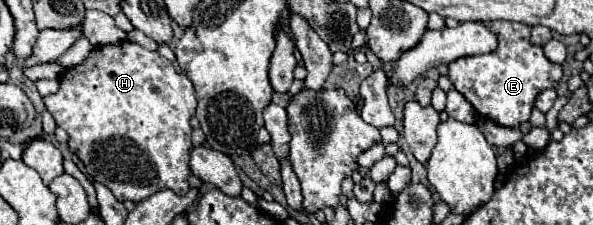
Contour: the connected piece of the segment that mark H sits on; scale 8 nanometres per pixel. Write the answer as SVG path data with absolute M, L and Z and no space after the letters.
M128 40L96 46L82 64L66 68L60 76L58 92L44 96L42 100L56 124L68 132L68 146L84 164L86 176L92 182L100 182L110 188L118 202L132 200L138 204L166 188L178 196L184 196L190 190L190 118L196 110L194 86L186 74L176 72L174 66L158 52L150 52Z

